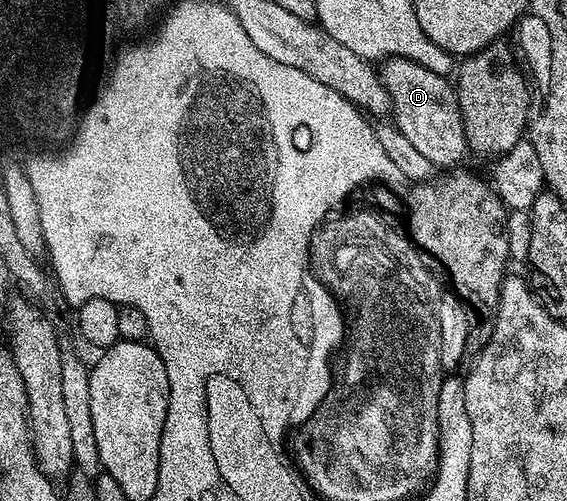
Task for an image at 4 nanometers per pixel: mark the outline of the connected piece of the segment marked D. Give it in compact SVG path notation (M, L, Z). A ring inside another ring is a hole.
M410 58L384 59L379 73L393 101L392 125L407 136L416 151L427 156L434 168L456 167L460 163L457 161L467 154L467 147L454 83L446 75L431 72L431 68Z

